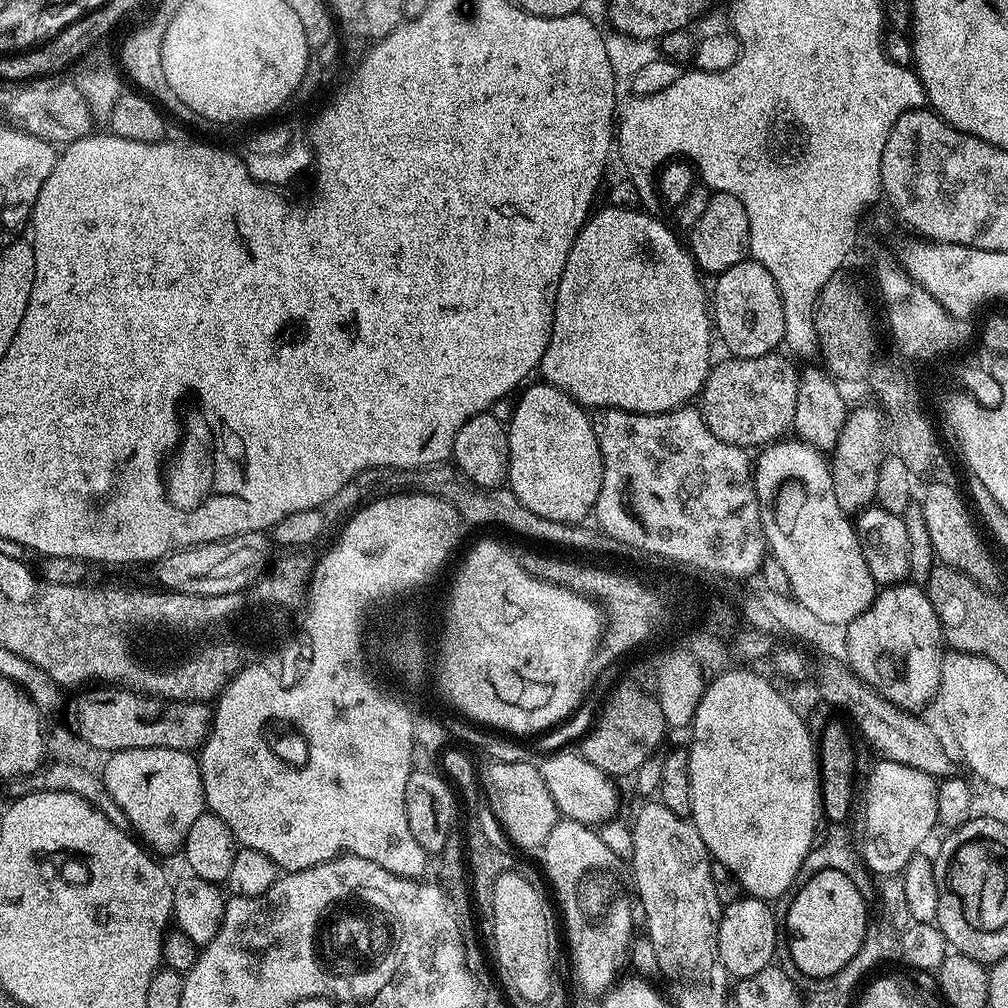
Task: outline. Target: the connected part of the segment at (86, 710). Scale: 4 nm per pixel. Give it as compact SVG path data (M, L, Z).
M96 686L93 692L84 692L72 708L76 732L89 748L103 754L131 748L169 748L192 752L208 738L213 709L208 704L162 700L147 692L133 692L123 686Z

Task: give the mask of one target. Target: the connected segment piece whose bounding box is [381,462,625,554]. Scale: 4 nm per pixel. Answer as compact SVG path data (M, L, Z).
M451 463L431 464L429 468L393 468L387 469L381 476L385 489L397 491L412 491L426 493L428 496L442 498L448 504L452 504L461 519L468 525L490 526L496 524L512 530L516 534L556 544L564 548L574 548L586 552L616 552L625 551L624 544L610 539L608 535L600 531L599 527L592 524L568 524L555 522L554 519L544 518L528 510L517 496L506 486L498 488L484 488L470 482L460 469Z

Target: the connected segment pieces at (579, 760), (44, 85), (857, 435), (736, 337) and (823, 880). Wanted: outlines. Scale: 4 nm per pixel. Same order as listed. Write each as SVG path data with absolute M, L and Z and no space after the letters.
M579 751L556 752L553 756L546 757L544 761L539 761L538 767L542 782L550 798L554 798L554 806L560 811L563 819L596 826L617 815L613 777L598 770L598 766L590 766L590 762L586 762L586 758L581 756Z
M49 76L27 81L15 90L17 92L14 98L14 114L22 120L20 122L24 131L30 133L30 135L42 138L44 141L50 141L54 146L67 146L93 133L92 120L94 121L94 113L77 83L73 81L62 82L59 77Z
M864 404L847 413L844 425L830 449L834 498L849 514L859 513L876 500L880 467L886 455L886 420L879 407Z
M751 258L730 266L730 270L715 277L716 289L710 292L710 315L714 332L729 348L733 357L758 358L770 356L776 347L784 344L786 318L782 306L782 294L778 294L778 282L770 278L770 270Z
M822 870L814 875L810 882L795 889L786 923L790 954L793 955L795 966L798 966L802 974L812 976L814 979L824 979L828 975L838 974L854 958L854 954L858 953L867 936L870 927L868 910L870 904L858 894L858 889L850 882L850 878L846 874L840 874L838 870Z

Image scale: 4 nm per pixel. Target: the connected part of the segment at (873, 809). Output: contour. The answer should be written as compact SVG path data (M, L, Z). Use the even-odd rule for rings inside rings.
M877 759L872 768L872 773L868 776L868 785L863 785L862 788L862 800L864 796L864 837L861 838L860 842L858 840L858 849L860 855L863 856L865 865L869 871L876 876L895 876L897 874L903 873L904 868L910 862L912 856L917 855L921 851L920 848L924 844L924 839L931 834L935 828L938 828L938 788L937 781L934 776L930 773L923 772L922 770L914 769L913 766L904 766L901 762L884 761Z

